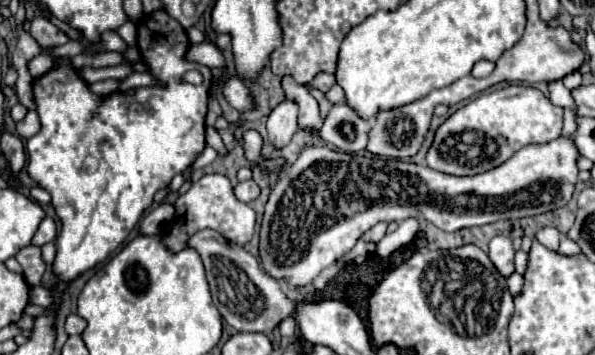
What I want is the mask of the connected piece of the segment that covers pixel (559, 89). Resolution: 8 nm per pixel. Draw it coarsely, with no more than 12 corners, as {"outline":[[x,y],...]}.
{"outline":[[561,80],[549,84],[551,102],[575,112],[575,100]]}

